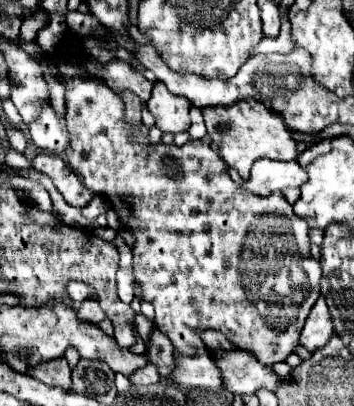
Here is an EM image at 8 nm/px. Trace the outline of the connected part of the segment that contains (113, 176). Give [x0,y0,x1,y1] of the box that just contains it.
[62,64,322,388]

